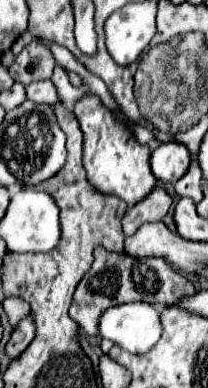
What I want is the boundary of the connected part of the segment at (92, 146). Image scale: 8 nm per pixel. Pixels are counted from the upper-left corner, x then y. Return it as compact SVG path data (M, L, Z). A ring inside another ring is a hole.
M85 94L81 100L77 100L73 114L77 116L79 126L85 134L83 166L87 170L87 180L97 190L123 198L127 206L135 206L135 202L139 202L155 188L155 176L149 166L149 148L139 144L125 120L105 108L95 94Z

